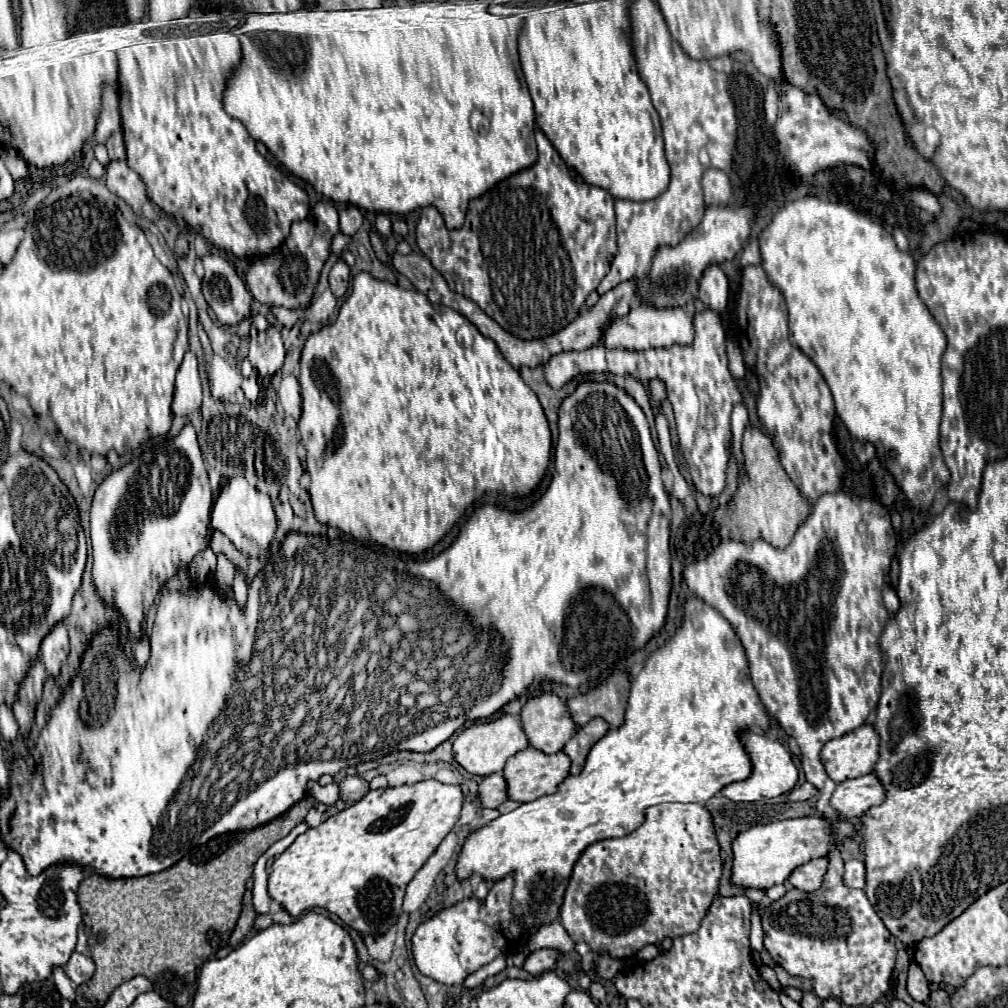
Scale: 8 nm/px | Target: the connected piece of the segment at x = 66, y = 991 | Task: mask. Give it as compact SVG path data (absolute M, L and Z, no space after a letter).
M56 967L56 971L52 971L52 979L54 979L56 989L60 991L60 995L74 1003L74 983L64 975L62 967Z

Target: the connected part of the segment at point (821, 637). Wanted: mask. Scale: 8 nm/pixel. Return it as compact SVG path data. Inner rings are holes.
M838 491L824 493L812 505L808 519L798 527L786 549L774 549L762 539L748 545L742 541L722 541L704 561L696 561L682 571L688 589L716 607L736 629L746 649L750 675L762 703L780 727L798 741L806 779L820 791L810 799L810 805L830 819L838 819L830 807L836 783L826 775L820 749L830 739L860 727L880 699L884 661L880 635L890 619L882 603L882 585L890 571L894 549L896 535L890 525L890 509L878 499L862 499Z

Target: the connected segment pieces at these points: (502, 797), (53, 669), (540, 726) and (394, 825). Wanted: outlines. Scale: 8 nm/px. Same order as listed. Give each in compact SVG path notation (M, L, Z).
M492 773L488 775L482 783L480 783L480 803L482 807L490 807L496 809L498 805L502 805L508 799L508 785L502 773Z
M58 623L48 633L48 637L44 637L44 641L40 645L40 661L44 663L46 671L52 677L60 675L60 669L66 663L68 651L70 651L70 647L68 647L68 629L66 629L64 623Z
M550 691L530 697L522 707L520 721L530 745L548 755L558 753L576 733L576 725L566 703Z
M436 779L418 781L414 785L370 789L358 803L298 835L294 843L274 859L272 873L268 877L268 893L292 917L302 915L306 909L322 907L338 915L346 925L354 927L362 935L382 935L392 923L396 923L410 879L456 825L462 803L464 793L460 785L444 785Z

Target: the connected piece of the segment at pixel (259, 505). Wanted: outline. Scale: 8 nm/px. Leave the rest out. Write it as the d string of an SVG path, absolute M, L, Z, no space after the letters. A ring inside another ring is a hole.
M234 477L222 487L212 509L212 529L222 531L244 555L258 557L268 551L274 541L276 527L278 521L270 497L250 487L244 477Z

